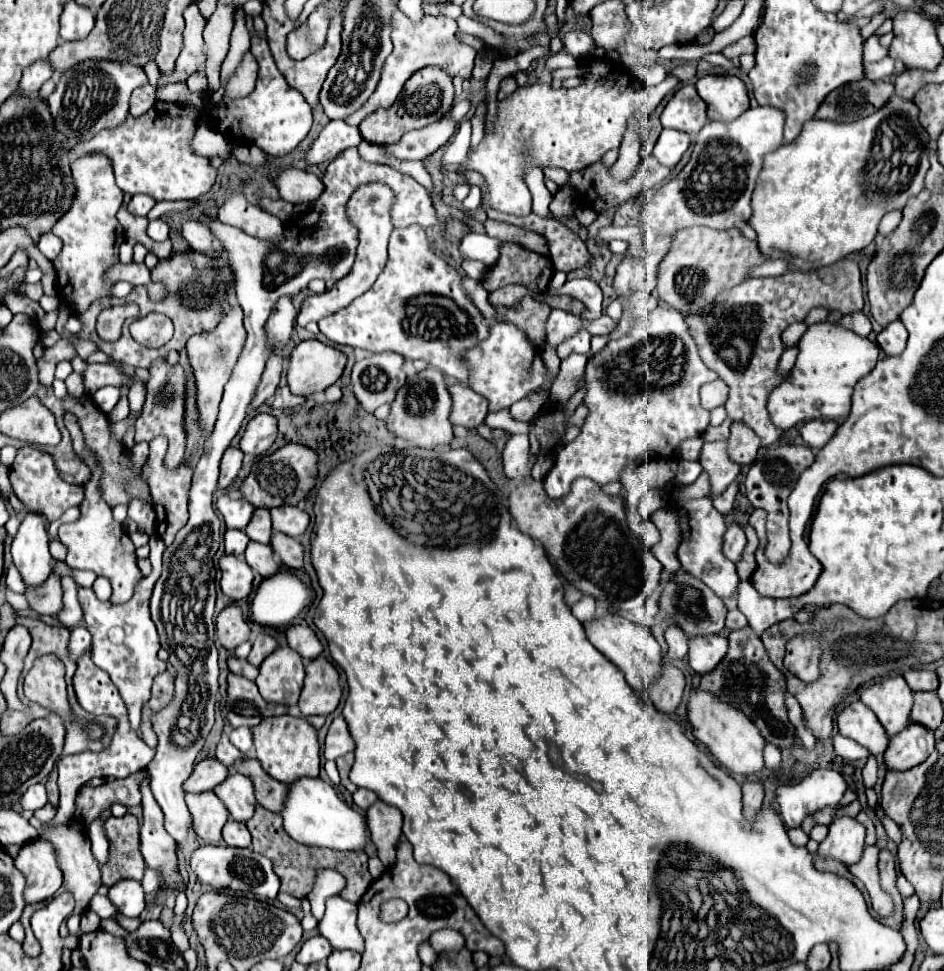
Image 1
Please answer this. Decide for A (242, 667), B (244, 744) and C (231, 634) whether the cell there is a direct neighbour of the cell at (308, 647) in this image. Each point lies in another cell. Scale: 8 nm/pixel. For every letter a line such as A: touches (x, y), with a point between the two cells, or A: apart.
A: apart
B: apart
C: apart

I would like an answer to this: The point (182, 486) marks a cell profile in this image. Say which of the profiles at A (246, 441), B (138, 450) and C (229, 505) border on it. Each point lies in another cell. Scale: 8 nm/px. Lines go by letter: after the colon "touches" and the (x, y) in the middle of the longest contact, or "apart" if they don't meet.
A: apart
B: touches (149, 451)
C: apart

